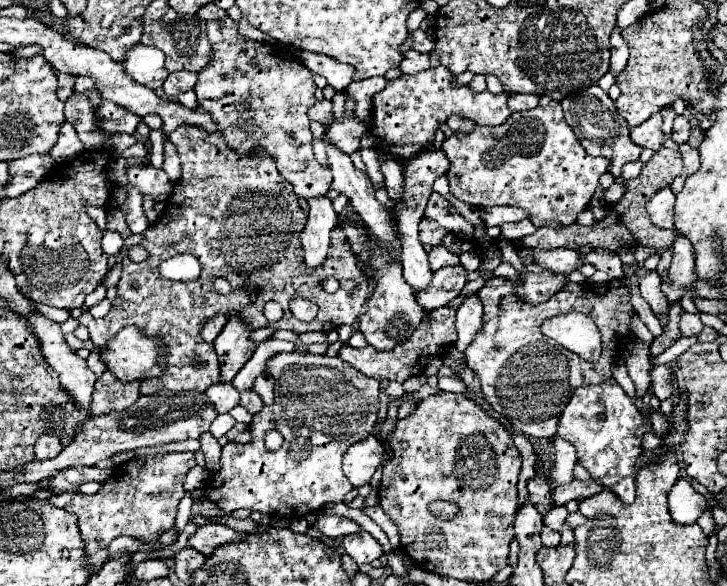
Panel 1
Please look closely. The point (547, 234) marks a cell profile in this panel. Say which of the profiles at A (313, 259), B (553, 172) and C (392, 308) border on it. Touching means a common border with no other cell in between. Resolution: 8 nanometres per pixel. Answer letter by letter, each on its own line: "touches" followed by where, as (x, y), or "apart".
A: apart
B: touches (556, 226)
C: apart

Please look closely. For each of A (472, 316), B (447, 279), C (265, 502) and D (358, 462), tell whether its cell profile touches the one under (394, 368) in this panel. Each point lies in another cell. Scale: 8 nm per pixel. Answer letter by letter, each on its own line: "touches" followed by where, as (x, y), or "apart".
A: touches (456, 326)
B: touches (436, 308)
C: touches (356, 368)
D: apart

